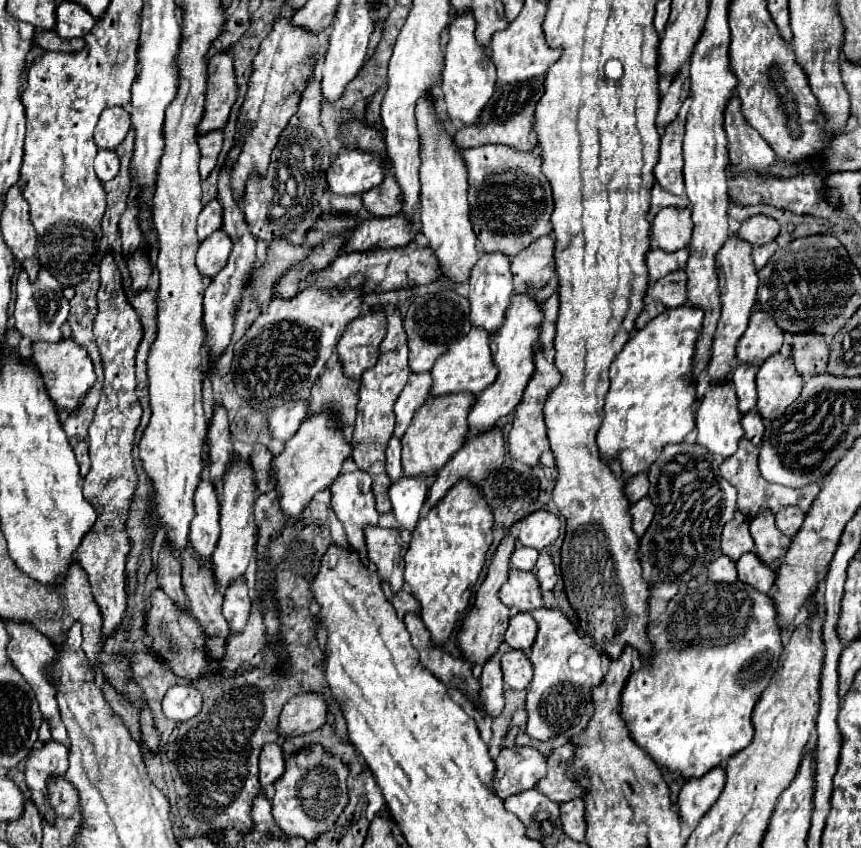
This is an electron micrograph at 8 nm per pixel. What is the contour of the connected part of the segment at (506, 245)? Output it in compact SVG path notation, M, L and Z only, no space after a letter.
M480 146L462 152L468 168L470 220L486 252L504 252L514 258L536 238L552 234L552 190L542 174L542 158L534 152L518 152L510 146Z

